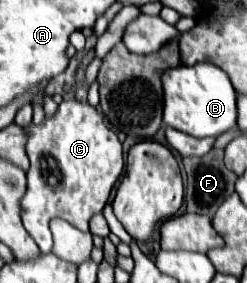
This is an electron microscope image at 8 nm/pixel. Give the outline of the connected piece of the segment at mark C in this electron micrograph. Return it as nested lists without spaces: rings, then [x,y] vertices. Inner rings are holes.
[[[64,100],[52,116],[46,116],[42,124],[30,122],[24,126],[24,132],[30,170],[26,172],[28,190],[20,202],[20,216],[42,254],[50,254],[54,246],[50,232],[52,218],[64,218],[74,222],[78,230],[90,232],[90,218],[102,212],[112,186],[122,174],[122,144],[104,116],[80,100]]]

